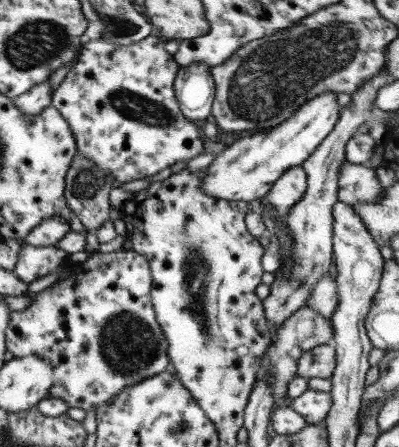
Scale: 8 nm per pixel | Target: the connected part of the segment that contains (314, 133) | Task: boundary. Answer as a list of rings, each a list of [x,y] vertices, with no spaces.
[[[333,92],[318,95],[269,133],[248,136],[226,146],[204,170],[202,190],[225,200],[252,202],[262,199],[286,169],[301,166],[334,129],[341,109],[336,97]]]

